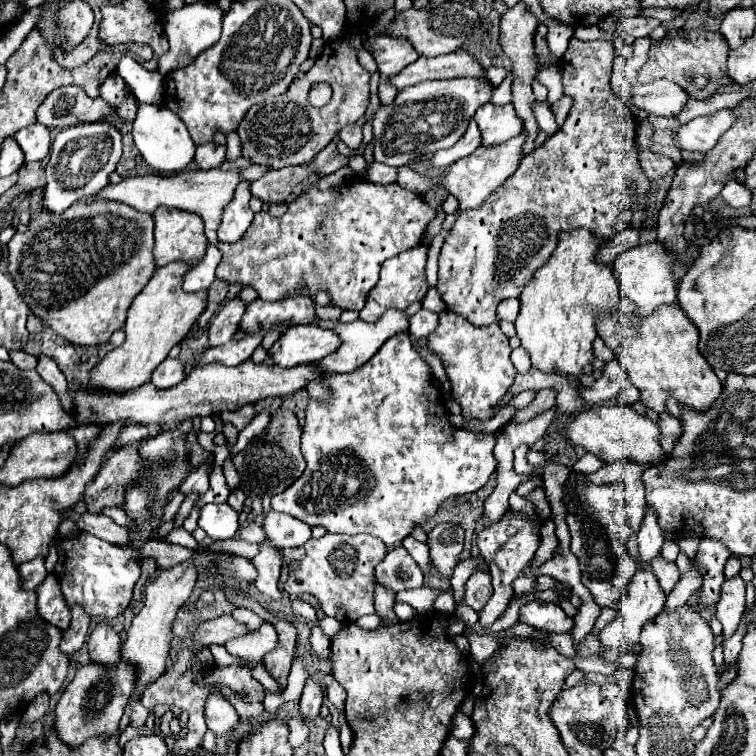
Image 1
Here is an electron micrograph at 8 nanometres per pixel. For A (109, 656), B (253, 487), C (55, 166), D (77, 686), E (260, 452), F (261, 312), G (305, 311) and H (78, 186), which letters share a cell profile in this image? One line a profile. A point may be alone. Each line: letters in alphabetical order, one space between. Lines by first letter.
A
B E
C H
D
F G

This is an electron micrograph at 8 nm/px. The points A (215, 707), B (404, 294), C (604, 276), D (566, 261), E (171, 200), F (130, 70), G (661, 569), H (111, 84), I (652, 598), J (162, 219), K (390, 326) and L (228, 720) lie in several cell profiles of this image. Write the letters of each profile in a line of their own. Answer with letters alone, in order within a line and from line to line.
A L
B
C D
E
F
G
H
I
J
K

